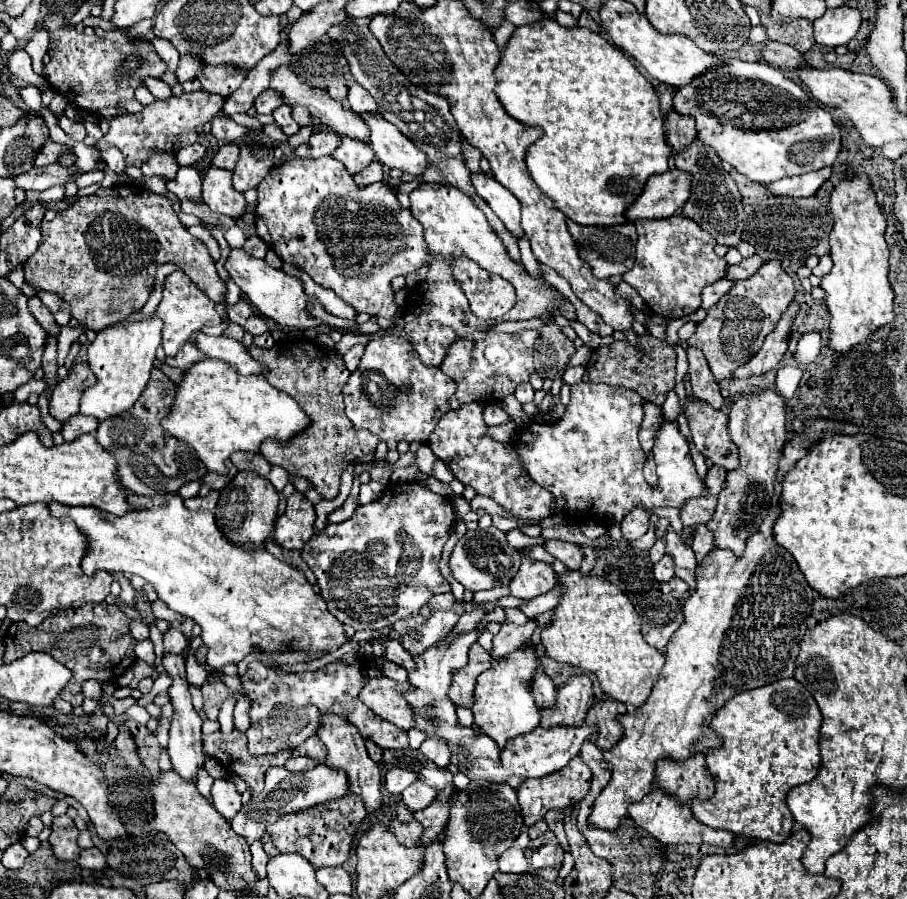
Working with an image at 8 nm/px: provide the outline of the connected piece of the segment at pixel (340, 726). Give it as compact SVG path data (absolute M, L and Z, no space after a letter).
M326 713L322 715L320 727L318 727L318 737L322 739L322 743L328 749L328 757L326 757L326 765L332 765L332 769L342 769L348 775L348 783L350 783L350 791L360 795L366 803L366 809L372 813L376 809L380 809L382 803L382 793L380 793L380 769L378 765L368 757L366 747L364 747L364 739L358 733L358 729L344 717L338 717L334 713Z

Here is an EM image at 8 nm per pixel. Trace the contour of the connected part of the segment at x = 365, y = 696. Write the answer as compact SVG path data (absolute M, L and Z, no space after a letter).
M368 677L360 691L360 699L378 717L394 723L400 729L410 729L414 723L410 705L402 699L402 693L410 689L410 683L398 683L390 677Z

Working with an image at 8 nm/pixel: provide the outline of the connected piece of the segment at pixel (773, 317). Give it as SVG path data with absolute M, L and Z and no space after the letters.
M780 261L762 263L762 267L748 279L736 281L732 289L708 311L706 319L696 325L696 333L688 339L688 345L698 347L716 381L730 379L730 373L744 365L758 349L766 335L780 321L782 313L794 299L794 283L780 267Z

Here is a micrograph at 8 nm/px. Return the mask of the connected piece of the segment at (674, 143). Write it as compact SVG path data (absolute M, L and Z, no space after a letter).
M674 111L668 113L668 121L664 125L664 131L666 131L666 141L672 147L672 155L682 153L684 149L694 145L694 141L696 141L694 119L678 117L678 113L674 113Z

